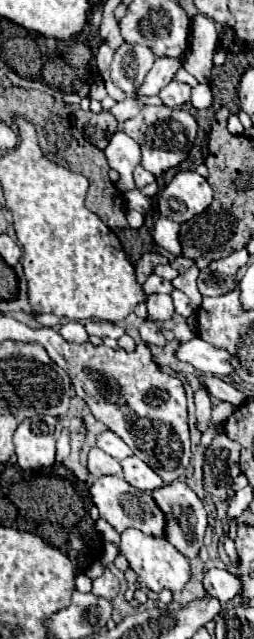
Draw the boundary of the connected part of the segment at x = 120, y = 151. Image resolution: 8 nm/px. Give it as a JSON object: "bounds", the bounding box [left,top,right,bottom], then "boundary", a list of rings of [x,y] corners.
{"bounds":[105,131,141,191],"boundary":[[[117,131],[113,135],[113,139],[109,141],[107,149],[105,149],[105,157],[107,157],[107,163],[111,169],[115,169],[121,179],[117,183],[117,187],[121,191],[131,191],[135,189],[135,183],[133,183],[133,169],[141,163],[141,151],[139,151],[139,145],[123,131]]]}

